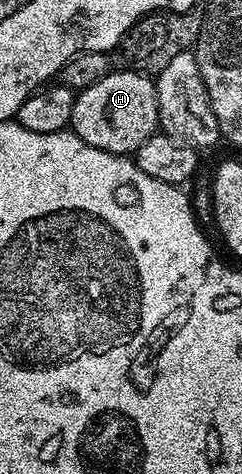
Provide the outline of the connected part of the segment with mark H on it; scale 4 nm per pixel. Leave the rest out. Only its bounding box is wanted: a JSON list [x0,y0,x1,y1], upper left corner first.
[69,70,159,156]

